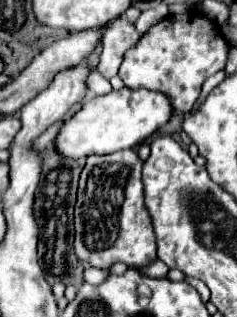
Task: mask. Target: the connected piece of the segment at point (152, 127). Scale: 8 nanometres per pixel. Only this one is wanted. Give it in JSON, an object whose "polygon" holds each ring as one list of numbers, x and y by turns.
{"polygon":[[120,88,110,94,96,96,84,104,84,108,70,118,56,136,56,148,66,158,82,158,92,154,110,154,126,148,140,146,160,126,164,126,174,114,172,100,162,92,146,88]]}

